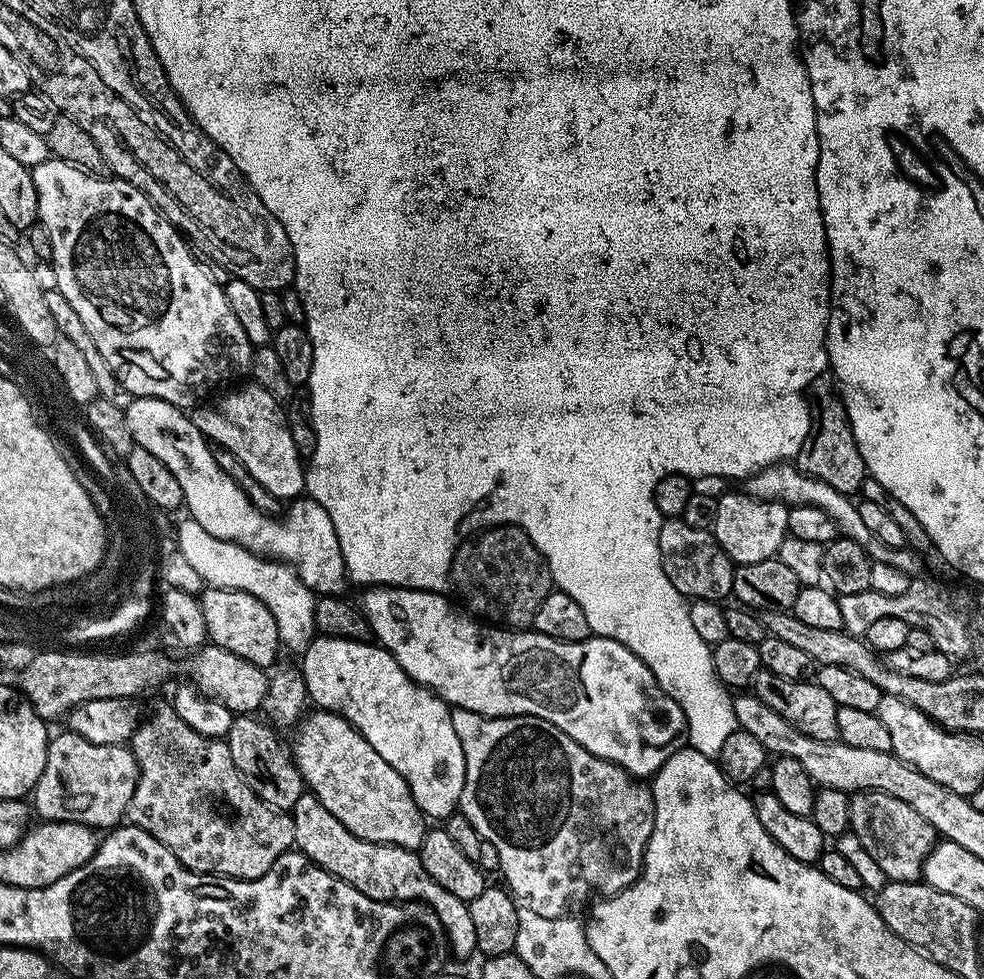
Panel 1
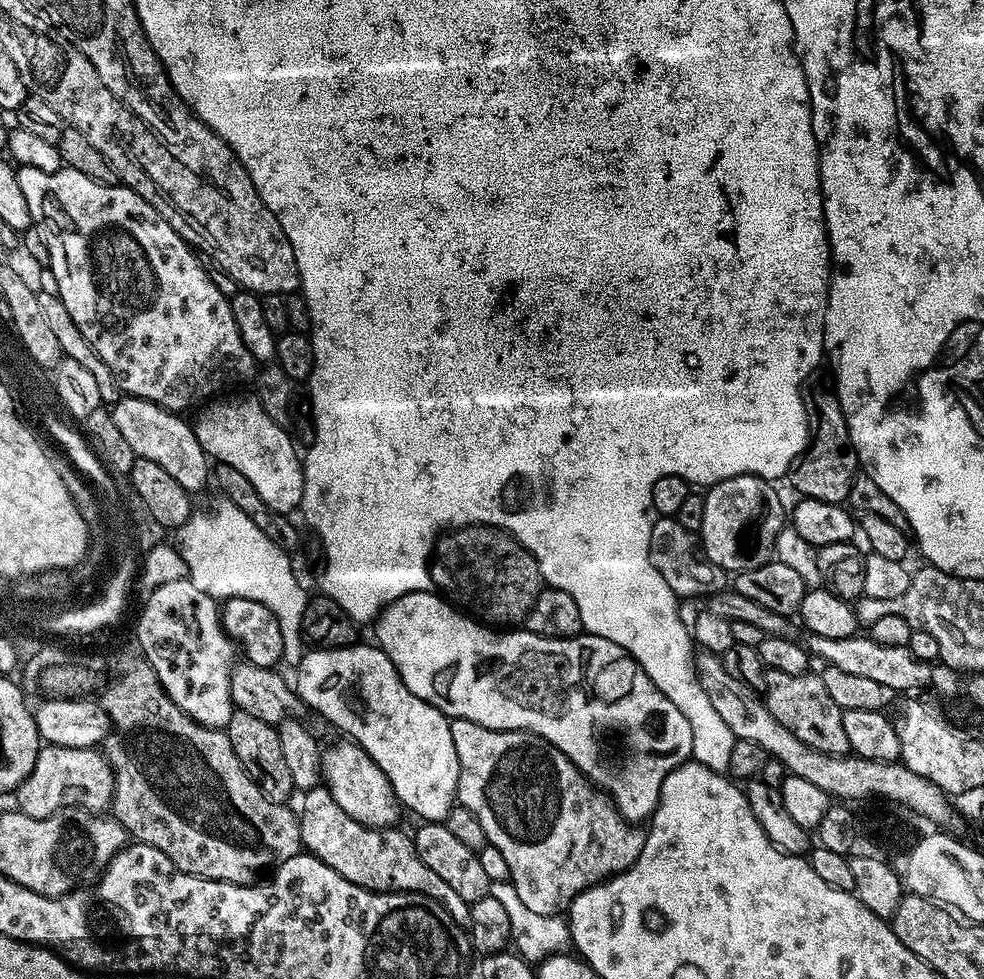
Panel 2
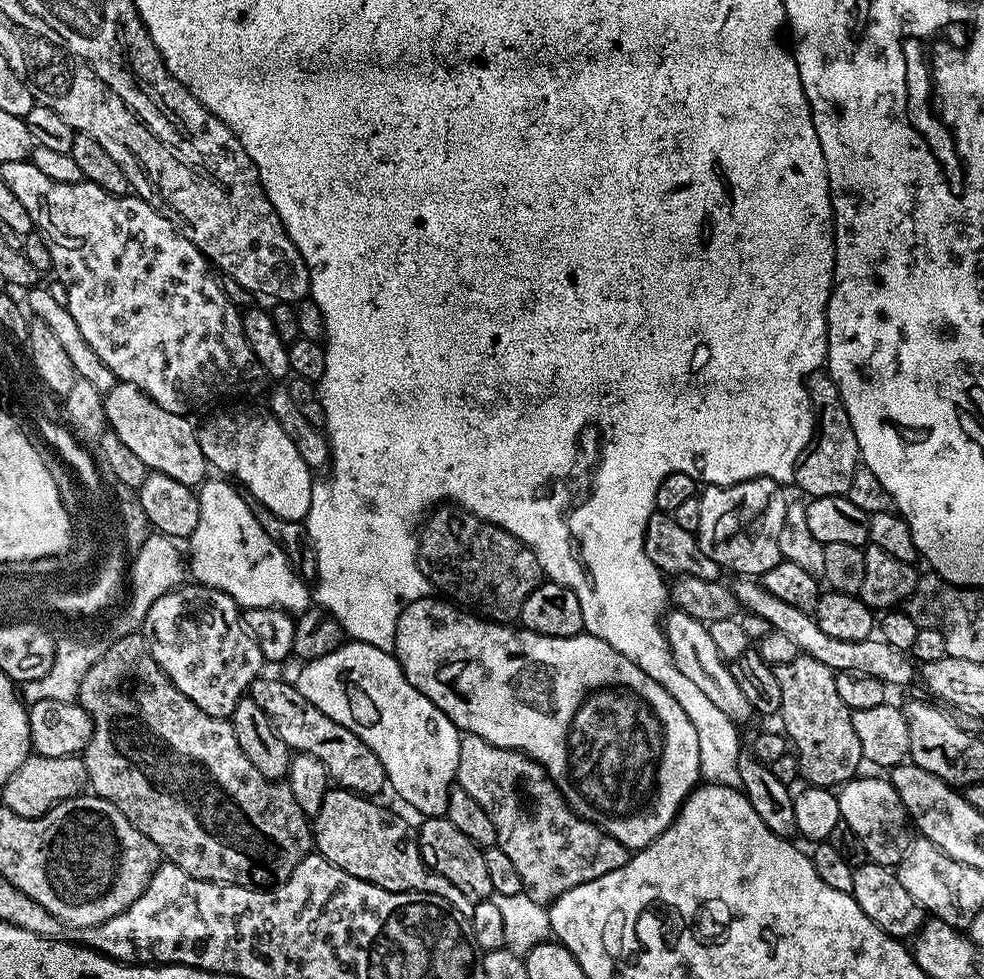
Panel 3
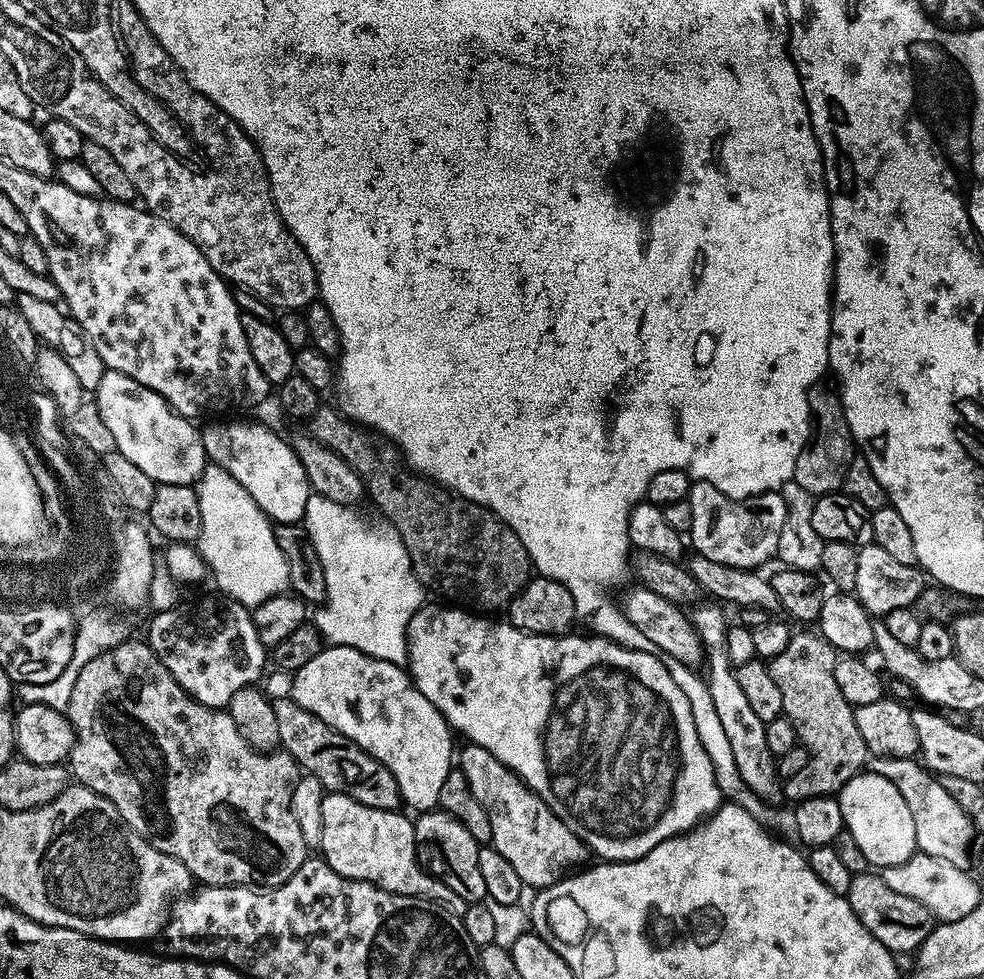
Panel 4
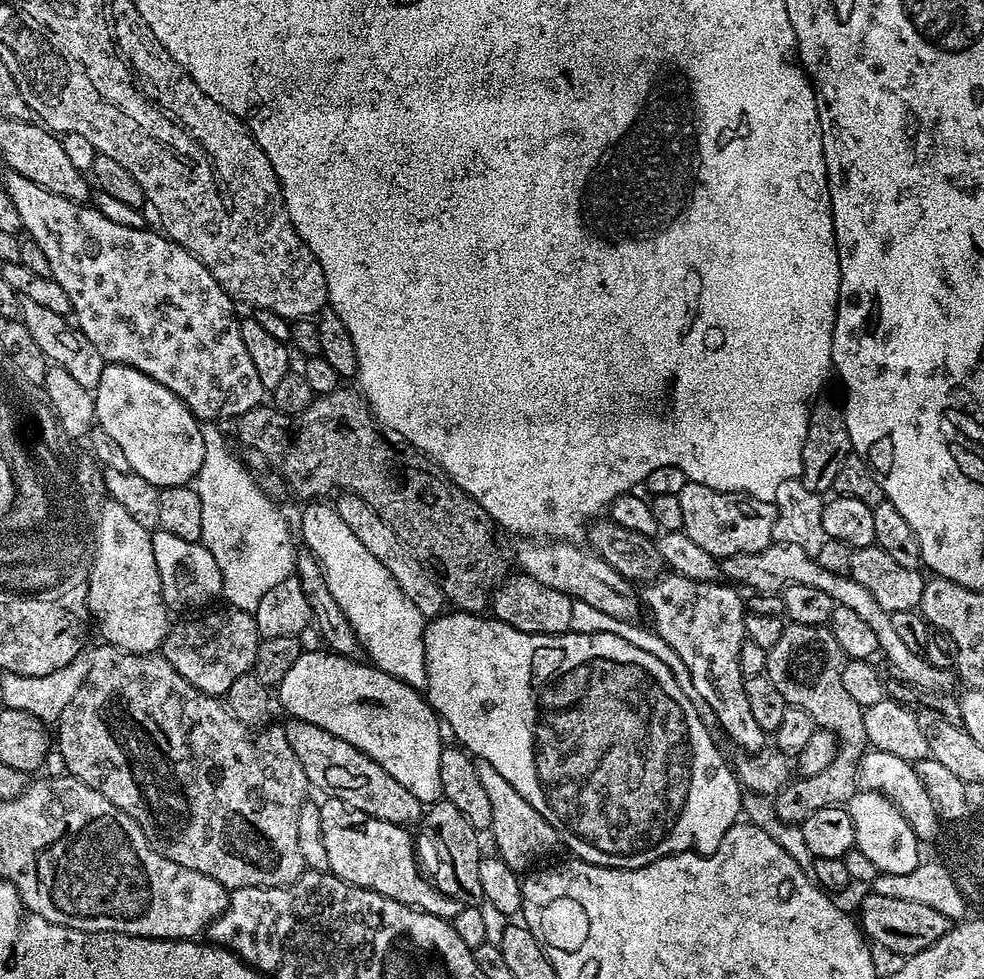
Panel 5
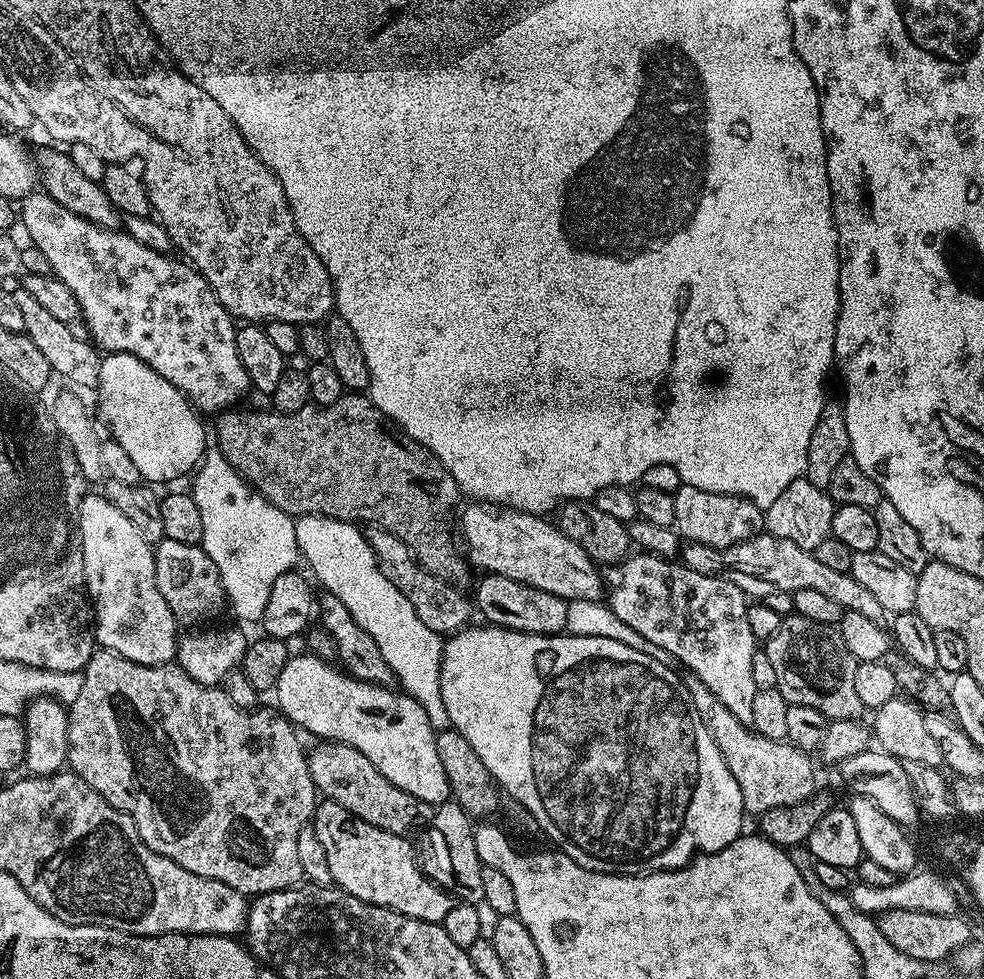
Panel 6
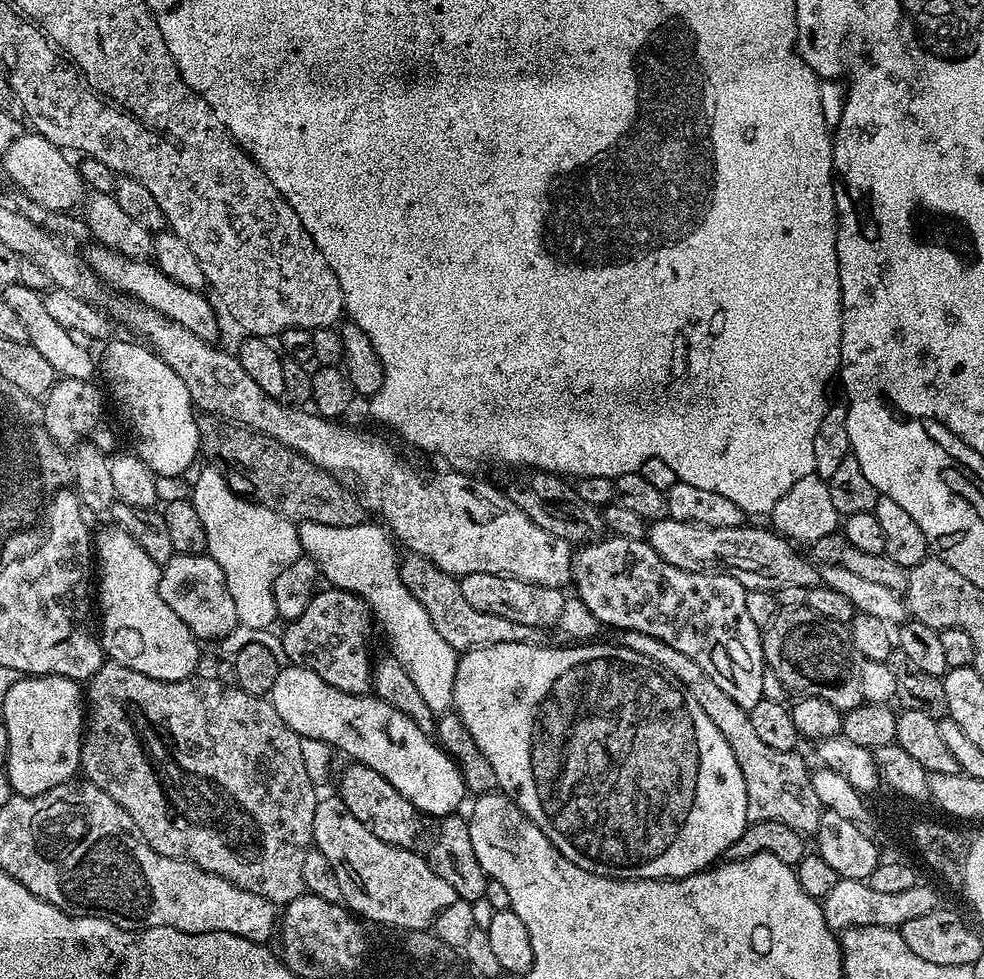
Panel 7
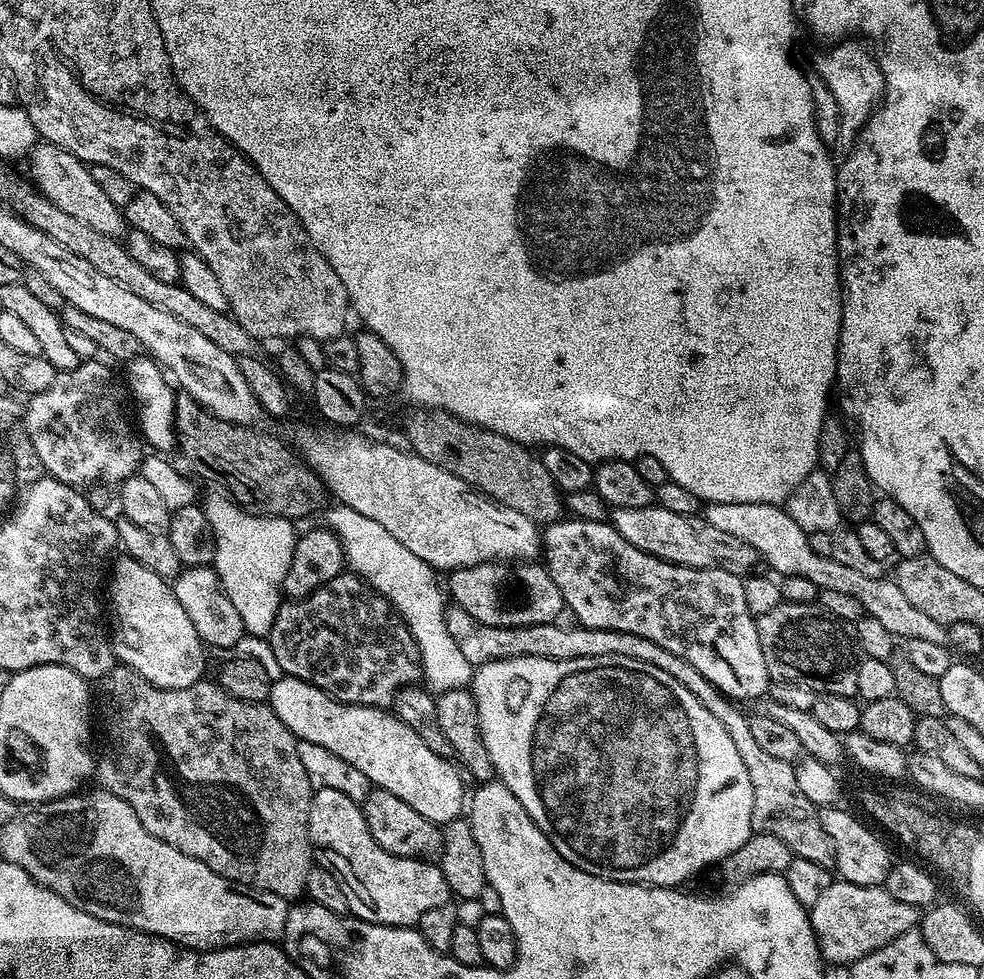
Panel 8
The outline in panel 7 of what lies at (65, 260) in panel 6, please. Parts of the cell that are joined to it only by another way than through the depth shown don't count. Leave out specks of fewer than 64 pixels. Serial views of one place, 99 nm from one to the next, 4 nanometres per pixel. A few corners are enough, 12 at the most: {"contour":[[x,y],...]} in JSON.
{"contour":[[110,248],[86,255],[109,289],[206,342],[220,332],[213,301],[155,263]]}

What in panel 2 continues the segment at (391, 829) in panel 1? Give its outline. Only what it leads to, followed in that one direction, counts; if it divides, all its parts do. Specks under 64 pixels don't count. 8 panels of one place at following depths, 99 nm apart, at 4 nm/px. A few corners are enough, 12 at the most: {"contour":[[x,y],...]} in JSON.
{"contour":[[344,738],[322,780],[350,818],[390,828],[402,805],[386,774]]}

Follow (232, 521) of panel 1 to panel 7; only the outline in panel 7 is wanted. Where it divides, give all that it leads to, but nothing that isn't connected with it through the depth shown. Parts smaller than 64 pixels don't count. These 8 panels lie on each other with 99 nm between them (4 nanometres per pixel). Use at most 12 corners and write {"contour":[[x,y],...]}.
{"contour":[[147,343],[98,368],[157,477],[201,455],[186,382]]}

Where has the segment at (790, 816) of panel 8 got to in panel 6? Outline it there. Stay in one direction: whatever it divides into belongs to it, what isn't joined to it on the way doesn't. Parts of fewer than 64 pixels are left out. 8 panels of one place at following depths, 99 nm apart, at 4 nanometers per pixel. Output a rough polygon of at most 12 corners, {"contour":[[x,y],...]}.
{"contour":[[694,675],[686,692],[745,813],[813,795],[813,757],[738,722]]}

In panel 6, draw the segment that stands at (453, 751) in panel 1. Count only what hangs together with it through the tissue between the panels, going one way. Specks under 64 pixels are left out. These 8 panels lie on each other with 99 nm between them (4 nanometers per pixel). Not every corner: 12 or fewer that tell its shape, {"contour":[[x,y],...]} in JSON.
{"contour":[[319,656],[288,659],[279,711],[357,748],[422,802],[449,799],[413,696]]}

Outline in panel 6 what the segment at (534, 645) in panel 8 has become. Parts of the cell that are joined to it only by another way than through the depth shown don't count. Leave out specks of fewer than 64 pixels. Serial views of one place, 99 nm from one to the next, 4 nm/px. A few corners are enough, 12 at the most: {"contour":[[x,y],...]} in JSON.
{"contour":[[379,526],[366,535],[382,574],[437,634],[459,632],[474,608]]}

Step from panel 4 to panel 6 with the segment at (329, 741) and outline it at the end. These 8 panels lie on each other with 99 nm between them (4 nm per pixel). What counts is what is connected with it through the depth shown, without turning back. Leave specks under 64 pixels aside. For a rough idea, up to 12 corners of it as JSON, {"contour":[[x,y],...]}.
{"contour":[[357,748],[307,753],[317,793],[405,838],[433,805],[394,786]]}

